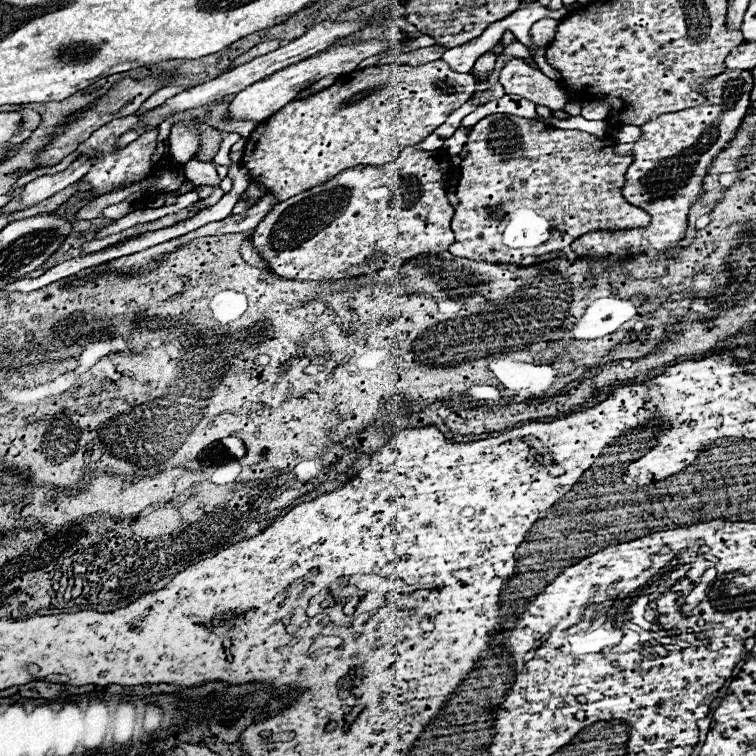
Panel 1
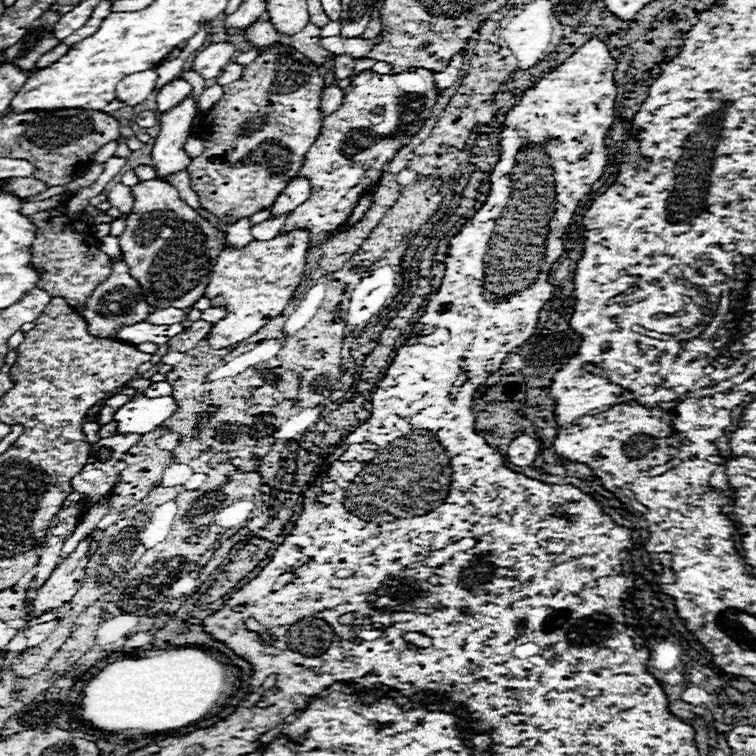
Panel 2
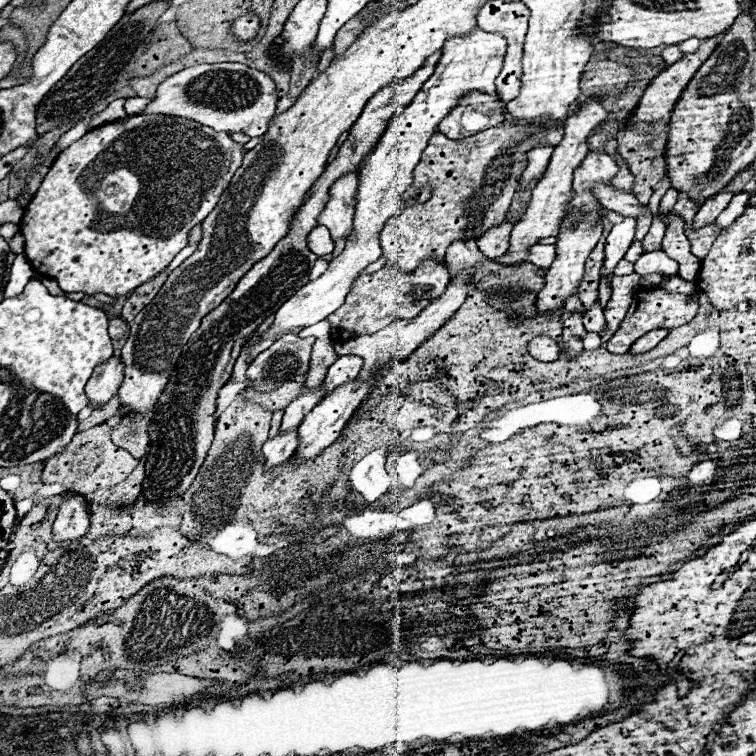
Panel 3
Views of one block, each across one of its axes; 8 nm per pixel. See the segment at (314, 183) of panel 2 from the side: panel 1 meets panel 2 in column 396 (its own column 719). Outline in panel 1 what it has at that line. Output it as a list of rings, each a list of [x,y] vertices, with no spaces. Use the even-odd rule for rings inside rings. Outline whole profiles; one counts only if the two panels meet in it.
[[[730,70],[722,72],[720,76],[706,80],[700,86],[700,94],[706,96],[706,102],[696,106],[696,108],[688,108],[686,110],[678,110],[678,112],[668,112],[668,114],[660,114],[654,120],[648,120],[646,124],[642,124],[642,136],[640,140],[634,144],[634,162],[626,172],[626,184],[622,188],[622,196],[628,204],[642,208],[644,212],[650,214],[650,224],[646,228],[634,228],[634,230],[592,230],[590,234],[580,236],[576,242],[572,242],[572,252],[576,252],[580,258],[586,258],[586,254],[590,250],[594,250],[592,258],[592,272],[594,276],[598,276],[604,268],[616,264],[622,258],[646,252],[650,248],[654,248],[656,252],[666,252],[670,248],[674,248],[686,232],[686,220],[688,220],[688,210],[690,204],[694,204],[700,196],[702,196],[702,180],[712,164],[712,160],[720,154],[720,150],[726,148],[726,142],[730,140],[730,134],[736,132],[736,128],[742,124],[748,106],[750,106],[750,92],[752,92],[752,76],[748,70]]]

